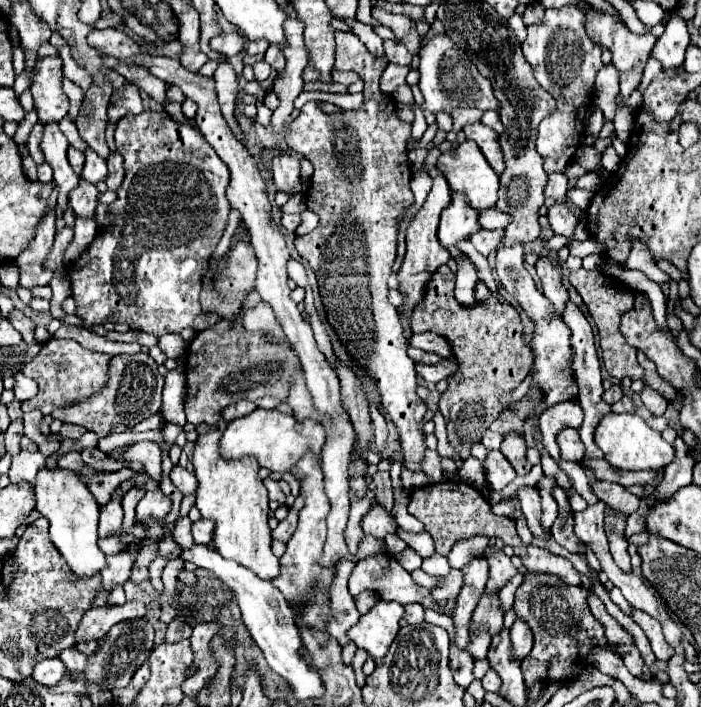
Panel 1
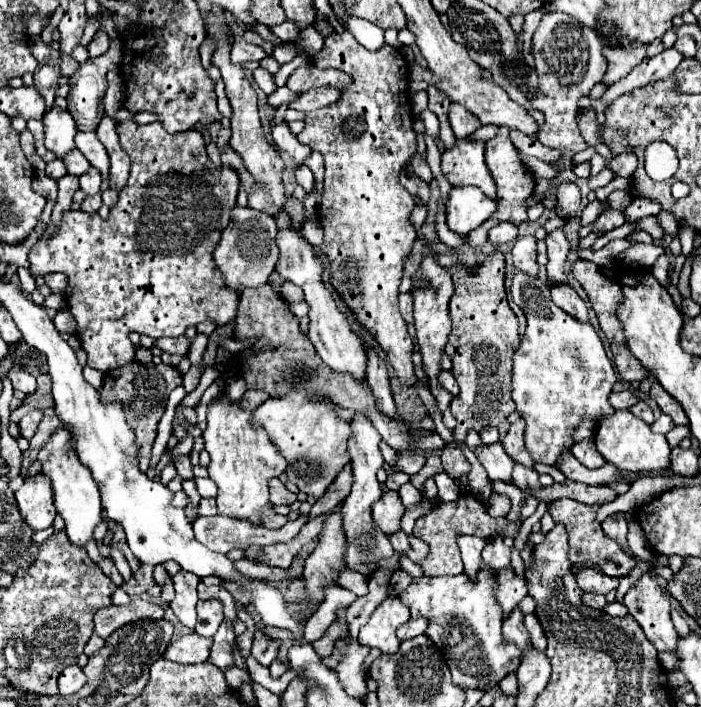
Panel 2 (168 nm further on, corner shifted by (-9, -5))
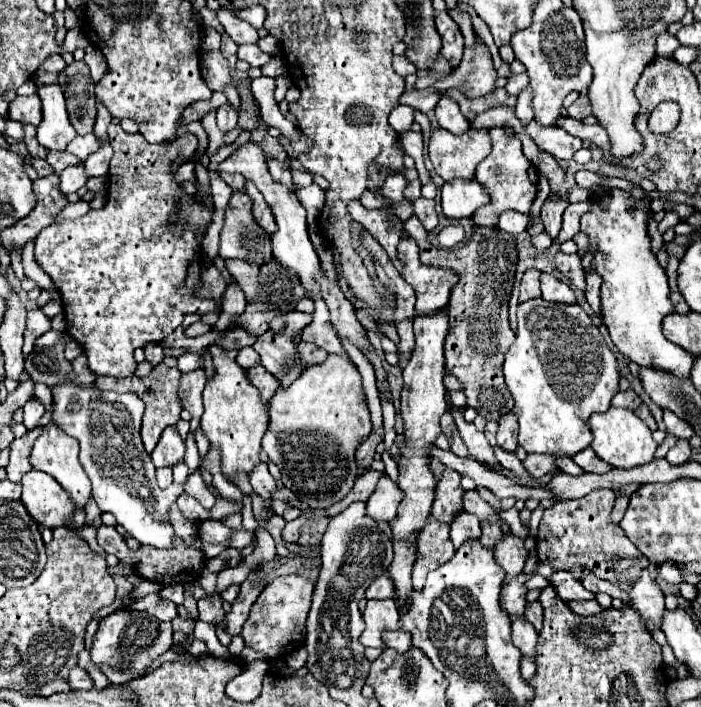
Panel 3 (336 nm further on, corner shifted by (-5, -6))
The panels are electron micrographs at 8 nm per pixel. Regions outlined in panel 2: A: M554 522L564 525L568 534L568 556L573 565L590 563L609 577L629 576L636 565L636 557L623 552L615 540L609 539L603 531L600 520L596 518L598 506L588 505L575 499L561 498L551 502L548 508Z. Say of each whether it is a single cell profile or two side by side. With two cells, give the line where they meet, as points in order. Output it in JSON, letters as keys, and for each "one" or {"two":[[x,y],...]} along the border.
{"A":"one"}

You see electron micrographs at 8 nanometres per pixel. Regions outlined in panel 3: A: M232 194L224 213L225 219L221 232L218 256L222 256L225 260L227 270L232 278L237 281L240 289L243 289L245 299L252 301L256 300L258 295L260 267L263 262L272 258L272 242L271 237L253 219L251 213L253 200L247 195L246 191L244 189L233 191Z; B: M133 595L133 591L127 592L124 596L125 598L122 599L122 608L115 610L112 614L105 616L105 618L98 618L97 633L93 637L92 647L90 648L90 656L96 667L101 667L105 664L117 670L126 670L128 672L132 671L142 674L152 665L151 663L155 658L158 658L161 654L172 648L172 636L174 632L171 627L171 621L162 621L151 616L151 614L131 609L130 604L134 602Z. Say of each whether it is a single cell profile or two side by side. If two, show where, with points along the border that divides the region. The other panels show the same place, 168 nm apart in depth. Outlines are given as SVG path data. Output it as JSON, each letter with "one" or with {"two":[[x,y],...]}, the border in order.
{"A":{"two":[[225,260],[227,258],[245,258],[259,267]]},"B":"one"}

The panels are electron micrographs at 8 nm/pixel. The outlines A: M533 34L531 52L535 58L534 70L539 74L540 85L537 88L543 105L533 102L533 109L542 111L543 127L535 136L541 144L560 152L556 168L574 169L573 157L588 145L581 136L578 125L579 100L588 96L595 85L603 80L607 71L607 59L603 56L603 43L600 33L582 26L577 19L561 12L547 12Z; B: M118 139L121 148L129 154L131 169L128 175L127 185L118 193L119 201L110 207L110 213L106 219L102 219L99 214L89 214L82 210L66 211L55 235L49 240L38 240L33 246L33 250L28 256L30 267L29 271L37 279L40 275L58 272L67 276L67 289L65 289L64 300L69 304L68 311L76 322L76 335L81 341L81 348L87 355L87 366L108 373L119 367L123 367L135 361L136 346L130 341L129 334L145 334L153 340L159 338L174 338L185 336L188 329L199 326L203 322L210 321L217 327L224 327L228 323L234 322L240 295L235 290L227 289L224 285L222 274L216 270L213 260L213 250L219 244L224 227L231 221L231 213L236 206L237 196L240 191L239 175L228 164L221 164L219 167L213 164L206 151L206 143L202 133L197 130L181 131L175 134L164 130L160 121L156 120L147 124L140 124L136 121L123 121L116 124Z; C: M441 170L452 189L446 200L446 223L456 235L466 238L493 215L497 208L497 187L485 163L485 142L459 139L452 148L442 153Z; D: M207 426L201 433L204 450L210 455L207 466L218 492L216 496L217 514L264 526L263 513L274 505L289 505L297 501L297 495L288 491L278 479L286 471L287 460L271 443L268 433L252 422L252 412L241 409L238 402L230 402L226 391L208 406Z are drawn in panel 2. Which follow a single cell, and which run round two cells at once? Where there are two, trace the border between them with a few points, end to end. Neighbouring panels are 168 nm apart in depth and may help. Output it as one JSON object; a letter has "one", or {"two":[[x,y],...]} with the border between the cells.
{"A":"one","B":"one","C":{"two":[[452,187],[477,186],[489,198],[496,201]]},"D":{"two":[[277,478],[273,477],[267,484],[269,500],[273,505]]}}

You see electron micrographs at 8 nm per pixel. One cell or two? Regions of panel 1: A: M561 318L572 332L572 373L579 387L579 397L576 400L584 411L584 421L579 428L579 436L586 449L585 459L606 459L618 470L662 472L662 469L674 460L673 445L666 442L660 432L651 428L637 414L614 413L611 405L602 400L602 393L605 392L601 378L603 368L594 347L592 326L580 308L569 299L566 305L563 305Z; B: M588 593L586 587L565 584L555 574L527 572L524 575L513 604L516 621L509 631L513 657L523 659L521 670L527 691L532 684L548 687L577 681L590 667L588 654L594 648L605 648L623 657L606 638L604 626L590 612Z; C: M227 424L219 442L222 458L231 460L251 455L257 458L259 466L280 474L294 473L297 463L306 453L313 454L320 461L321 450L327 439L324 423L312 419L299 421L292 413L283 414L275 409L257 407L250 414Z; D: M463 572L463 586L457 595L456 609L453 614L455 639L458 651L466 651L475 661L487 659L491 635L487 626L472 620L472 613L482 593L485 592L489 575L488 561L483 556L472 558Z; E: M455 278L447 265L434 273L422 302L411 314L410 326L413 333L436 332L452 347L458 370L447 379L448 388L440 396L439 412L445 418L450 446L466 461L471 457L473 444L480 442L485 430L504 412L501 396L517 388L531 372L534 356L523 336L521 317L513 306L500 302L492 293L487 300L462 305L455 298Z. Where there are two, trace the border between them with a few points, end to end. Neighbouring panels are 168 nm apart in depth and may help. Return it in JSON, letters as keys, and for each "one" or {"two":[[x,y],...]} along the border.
{"A":{"two":[[612,411],[606,413],[597,422],[593,430],[593,441],[602,452],[603,458]]},"B":{"two":[[516,617],[519,617],[532,632],[532,647],[522,658]]},"C":"one","D":{"two":[[471,618],[467,624],[469,637],[464,648],[465,650]]},"E":"one"}

